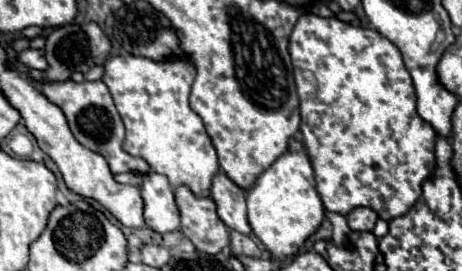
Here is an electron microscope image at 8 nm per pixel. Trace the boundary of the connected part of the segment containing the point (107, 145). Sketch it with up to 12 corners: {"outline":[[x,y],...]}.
{"outline":[[101,80],[45,82],[73,136],[113,174],[151,166],[121,148],[123,122]]}

